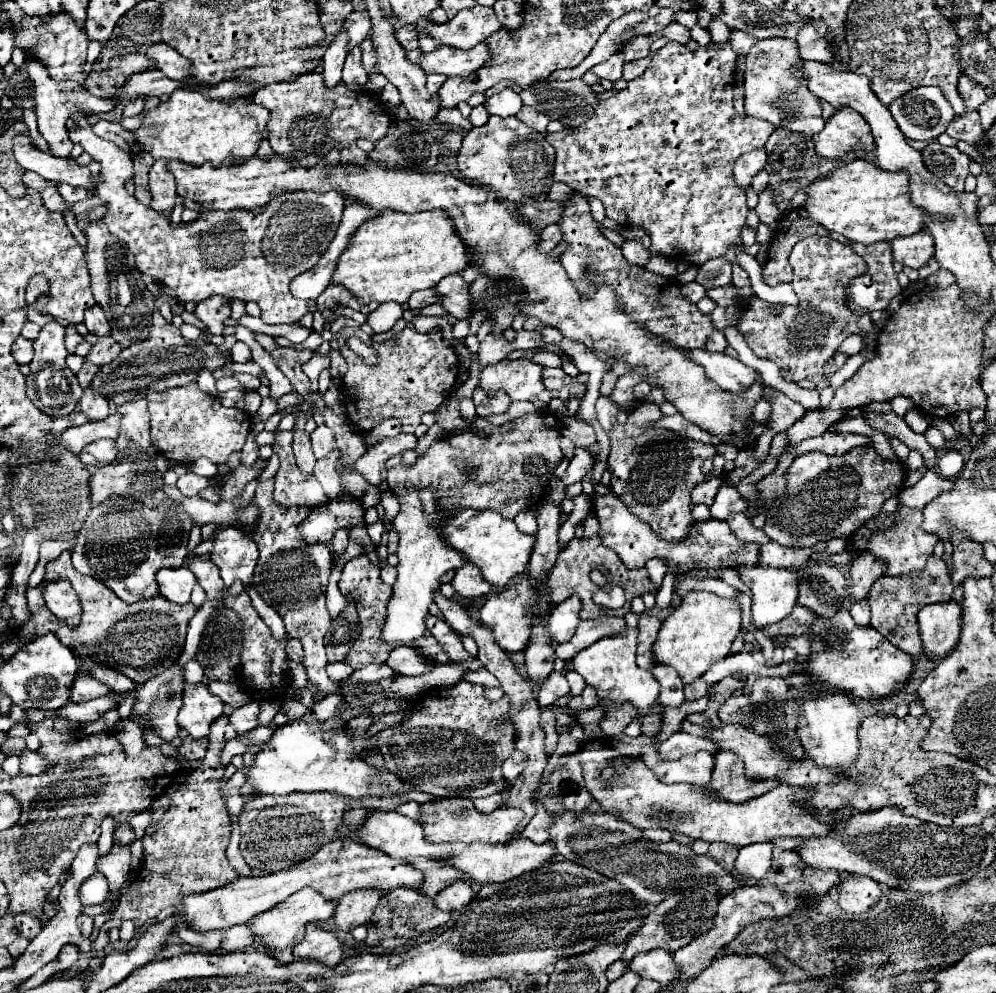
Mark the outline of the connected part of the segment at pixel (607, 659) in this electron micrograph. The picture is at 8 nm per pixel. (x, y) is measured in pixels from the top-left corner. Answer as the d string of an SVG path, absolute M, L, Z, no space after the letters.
M636 629L622 631L618 635L602 637L600 641L592 643L590 647L582 649L574 659L574 669L584 677L586 685L596 689L596 695L606 701L614 703L630 703L636 707L636 719L642 725L642 733L648 737L656 737L662 727L662 713L664 707L658 701L660 685L656 677L648 669L640 669L636 665Z

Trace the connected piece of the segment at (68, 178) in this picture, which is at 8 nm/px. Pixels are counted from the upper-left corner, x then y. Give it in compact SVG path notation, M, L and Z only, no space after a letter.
M22 133L14 137L14 155L24 169L34 171L54 183L68 183L72 187L84 189L96 189L100 183L100 177L94 177L88 167L80 167L74 159L60 159L50 153L38 151L32 145L30 137Z

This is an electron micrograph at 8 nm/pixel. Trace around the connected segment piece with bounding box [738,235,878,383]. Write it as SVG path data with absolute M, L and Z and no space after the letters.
M806 237L794 245L790 253L790 265L794 269L792 287L800 299L798 307L786 305L782 313L774 315L772 307L758 297L750 299L744 307L738 331L746 337L750 349L768 361L780 365L782 375L788 381L802 381L814 377L832 359L840 343L850 335L876 341L876 327L870 315L856 315L846 305L848 283L866 273L866 263L848 245L832 237Z

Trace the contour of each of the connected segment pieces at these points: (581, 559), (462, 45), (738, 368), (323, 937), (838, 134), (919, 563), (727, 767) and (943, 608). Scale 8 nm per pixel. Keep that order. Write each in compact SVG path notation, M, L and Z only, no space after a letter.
M590 515L586 521L584 521L584 537L582 539L572 539L568 543L568 547L558 555L558 561L554 565L554 571L548 573L548 581L546 581L546 587L548 589L554 589L554 603L560 603L564 599L568 599L570 595L580 595L582 599L582 611L580 611L580 617L582 619L594 619L594 617L602 617L602 615L616 615L616 617L624 617L624 611L616 611L616 613L610 613L610 611L602 611L598 605L594 605L592 601L592 595L594 595L594 583L590 581L590 571L598 565L602 567L610 567L610 573L614 569L620 571L624 567L620 567L622 563L618 561L618 555L612 551L612 549L606 549L602 547L602 541L600 541L600 525L598 525L598 519L594 515Z
M476 5L474 9L460 11L452 21L444 25L434 25L426 19L418 21L418 31L426 29L438 43L456 47L456 49L472 49L482 43L486 37L496 33L502 27L492 7Z
M694 349L694 351L686 351L686 353L694 363L704 365L706 375L716 385L720 385L722 389L726 389L730 393L744 391L750 385L754 385L756 381L762 383L762 377L758 375L758 371L746 367L742 361L732 359L726 353L712 353L712 351L702 351L702 349Z
M312 923L306 927L304 941L294 947L296 959L316 959L326 965L338 965L342 961L342 955L342 945L336 935Z
M848 107L838 109L836 115L828 119L824 131L814 137L814 145L816 145L816 153L824 159L838 159L838 157L844 157L846 153L858 153L860 159L870 161L874 151L874 139L872 139L868 123L864 121L862 115L858 115L854 109L848 109Z
M898 507L894 513L884 515L880 513L878 517L872 517L862 525L848 541L854 547L860 547L862 551L874 553L878 559L882 559L888 565L886 575L910 575L912 571L918 571L926 565L926 559L932 555L934 545L938 543L938 537L932 533L922 531L922 511L910 509L910 507Z
M720 751L716 755L716 765L708 789L726 801L744 803L774 789L776 785L778 781L746 781L742 761L738 761L738 757L734 757L730 751Z
M956 601L924 605L918 613L918 625L926 655L944 657L960 641L962 607Z

